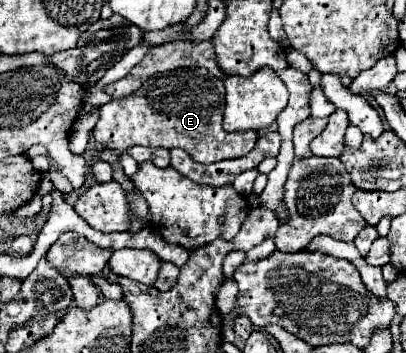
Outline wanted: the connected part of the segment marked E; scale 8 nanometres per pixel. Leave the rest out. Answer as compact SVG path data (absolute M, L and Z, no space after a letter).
M177 69L167 75L147 79L139 91L129 97L109 101L99 109L99 121L93 137L105 149L125 151L133 145L143 147L181 147L197 163L215 163L247 155L257 143L257 131L227 133L221 127L225 107L223 81L207 69Z

